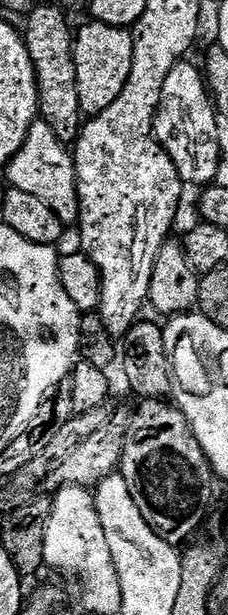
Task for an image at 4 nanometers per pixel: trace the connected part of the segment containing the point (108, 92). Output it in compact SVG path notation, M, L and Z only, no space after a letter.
M88 20L88 25L78 26L75 33L75 62L77 63L77 95L81 95L81 107L88 118L95 117L113 107L125 91L125 83L135 62L135 38L130 28L121 25L107 25L103 21Z

